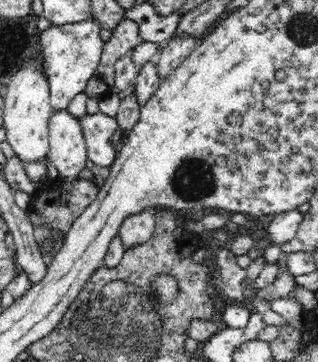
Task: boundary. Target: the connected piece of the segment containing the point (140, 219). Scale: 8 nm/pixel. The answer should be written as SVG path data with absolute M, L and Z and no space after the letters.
M150 207L144 209L142 213L130 215L130 217L126 217L122 221L119 236L127 249L150 241L150 237L152 237L152 233L155 230L157 210L154 207Z

